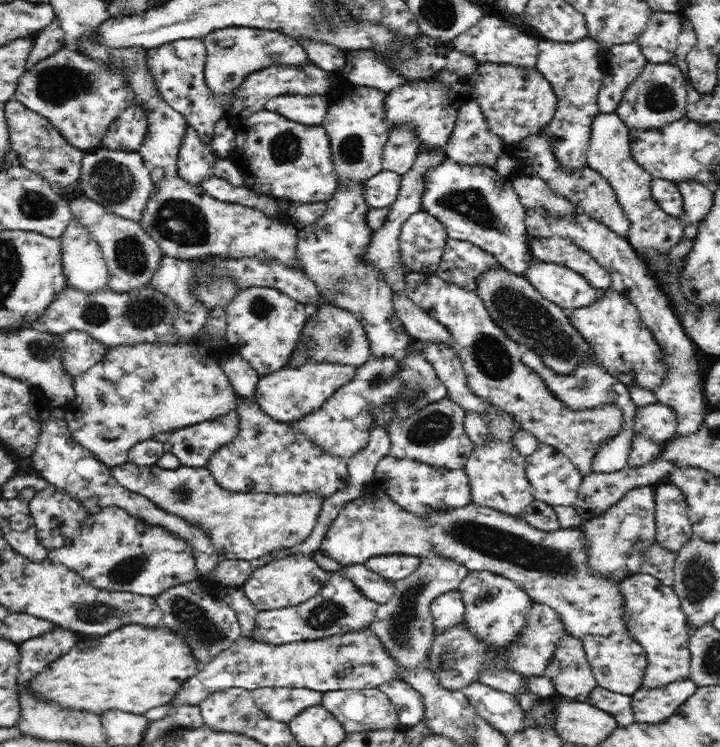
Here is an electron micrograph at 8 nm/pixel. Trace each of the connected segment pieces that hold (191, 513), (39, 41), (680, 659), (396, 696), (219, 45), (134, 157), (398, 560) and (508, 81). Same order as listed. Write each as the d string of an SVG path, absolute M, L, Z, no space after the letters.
M131 460L120 466L112 467L116 480L124 487L147 496L164 510L183 516L186 520L206 530L206 534L212 538L215 548L222 558L238 560L254 560L273 550L280 548L292 548L301 540L304 540L316 524L322 504L325 500L322 493L316 491L302 492L240 492L222 487L212 475L212 472L204 467L177 466L175 469L160 468L156 463L151 465L139 465Z
M54 15L48 24L41 28L35 35L34 48L28 60L28 68L32 68L32 64L36 64L37 60L43 59L56 52L65 42L65 32L60 24L60 17Z
M634 574L621 582L621 588L626 597L632 635L648 653L648 670L643 687L664 688L676 680L686 679L691 667L689 638L692 625L682 609L680 597L650 574Z
M404 679L386 682L378 690L390 698L398 714L401 714L398 720L402 724L411 727L424 719L426 705L423 695Z
M231 26L215 28L203 38L207 50L205 74L208 84L226 100L228 92L250 73L272 65L309 68L306 47L278 31L252 28L249 26Z
M99 147L81 156L78 181L84 197L112 214L136 223L144 217L154 188L154 181L139 152L109 151Z
M381 555L366 562L370 570L394 582L408 578L417 572L422 564L422 559L411 555Z
M486 61L469 78L476 84L476 102L488 117L491 130L505 141L506 146L512 146L522 138L548 128L557 112L558 96L536 66Z

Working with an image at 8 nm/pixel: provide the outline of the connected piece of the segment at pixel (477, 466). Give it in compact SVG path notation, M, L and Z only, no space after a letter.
M489 432L479 443L472 443L463 469L470 483L471 500L496 510L519 515L533 501L531 486L525 473L525 456L511 440Z

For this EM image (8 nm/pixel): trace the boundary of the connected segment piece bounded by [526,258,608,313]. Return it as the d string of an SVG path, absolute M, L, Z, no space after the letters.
M537 258L526 278L542 296L568 313L590 306L608 294L607 289L596 288L580 273Z

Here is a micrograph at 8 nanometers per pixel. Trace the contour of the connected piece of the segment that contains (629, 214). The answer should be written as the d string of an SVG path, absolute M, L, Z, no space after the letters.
M601 113L592 124L591 148L587 154L587 163L598 171L615 192L620 207L628 219L626 236L640 256L648 249L668 251L684 238L687 224L678 217L667 214L652 194L651 174L644 170L632 156L628 128L617 113Z

